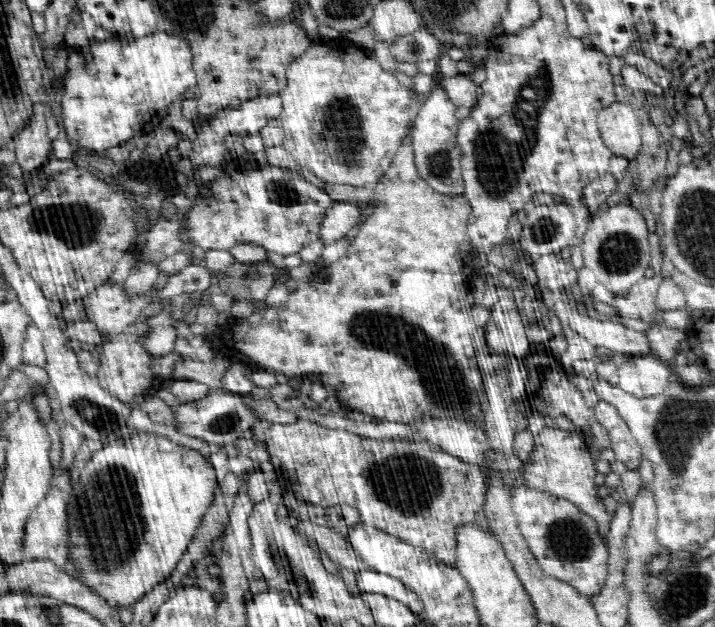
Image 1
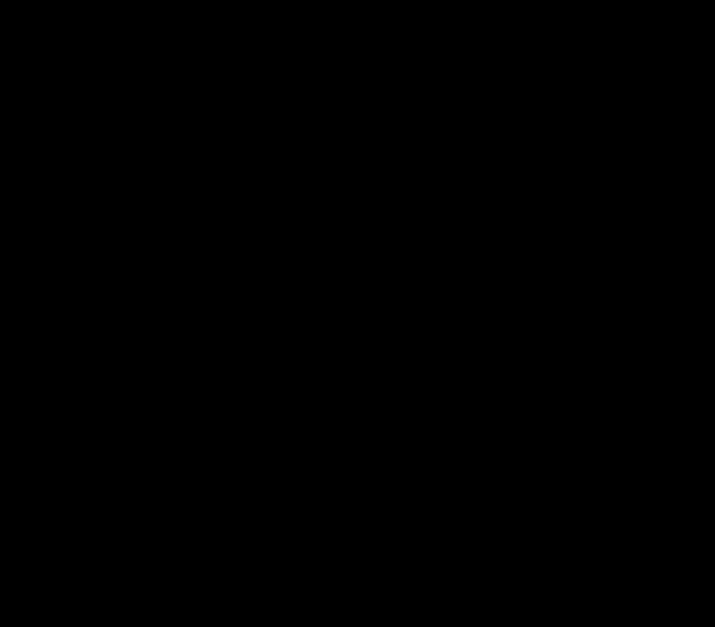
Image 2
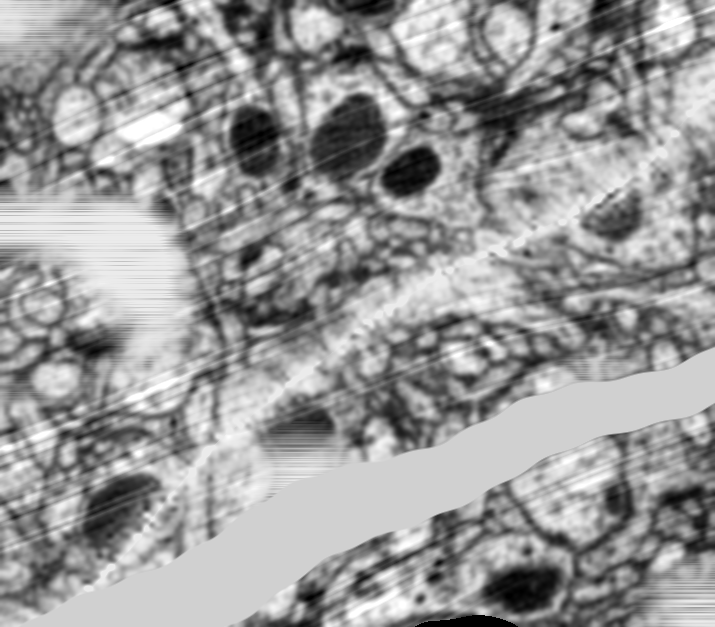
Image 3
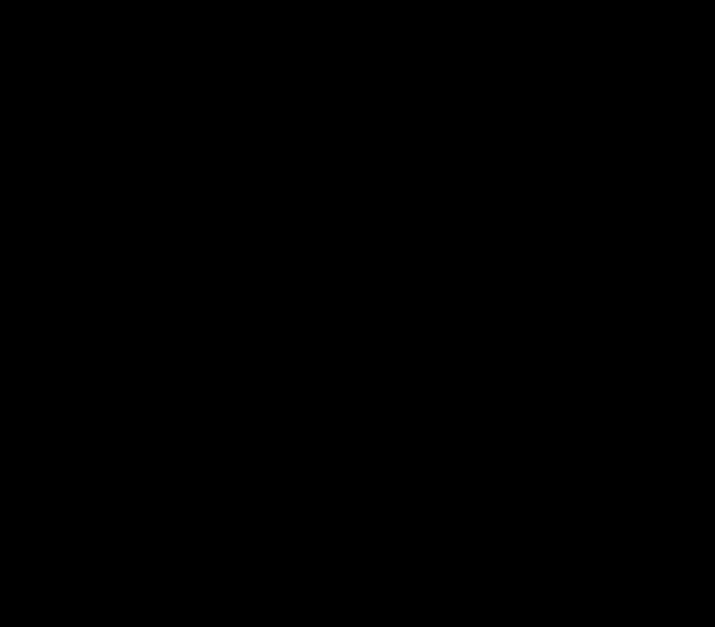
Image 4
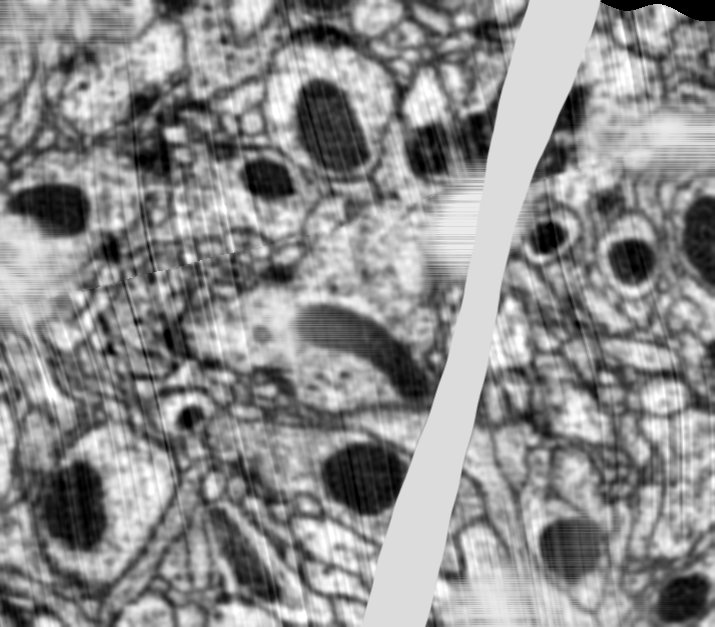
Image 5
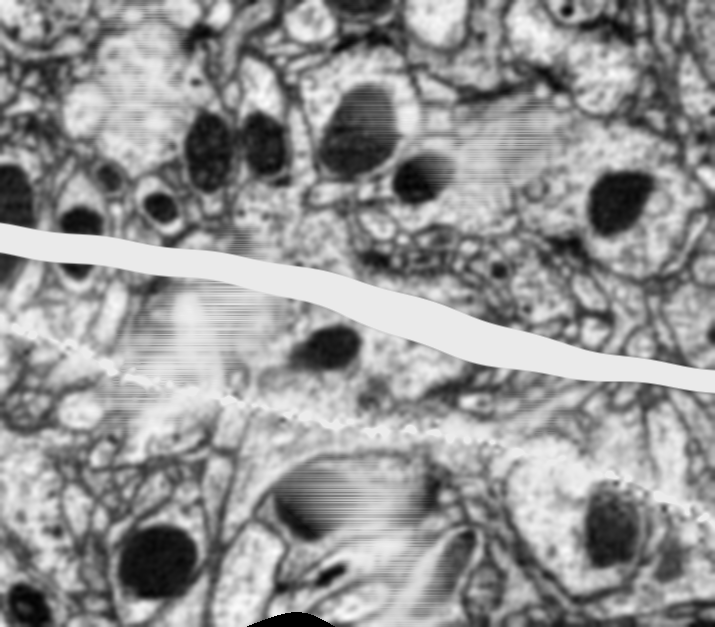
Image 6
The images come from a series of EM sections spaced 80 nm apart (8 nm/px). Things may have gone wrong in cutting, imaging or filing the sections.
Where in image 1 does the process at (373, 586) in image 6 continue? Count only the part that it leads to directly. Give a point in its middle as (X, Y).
(368, 582)

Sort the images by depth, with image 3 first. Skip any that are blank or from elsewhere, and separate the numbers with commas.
3, 6, 5, 1

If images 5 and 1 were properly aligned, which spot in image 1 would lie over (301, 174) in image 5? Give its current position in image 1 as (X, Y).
(314, 187)

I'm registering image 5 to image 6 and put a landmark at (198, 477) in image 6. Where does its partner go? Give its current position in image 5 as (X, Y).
(533, 463)

